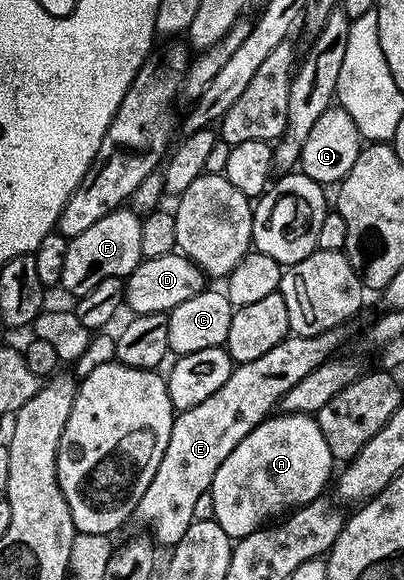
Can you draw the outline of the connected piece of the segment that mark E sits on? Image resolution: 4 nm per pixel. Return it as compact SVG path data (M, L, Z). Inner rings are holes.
M340 326L319 335L291 333L280 341L280 345L272 345L264 357L237 364L232 377L228 377L212 397L175 414L168 449L164 449L164 457L160 457L160 465L156 465L156 477L152 477L152 485L144 489L144 497L140 497L133 513L133 518L139 519L159 544L173 545L188 533L188 525L194 523L196 501L209 491L216 469L224 465L224 457L228 457L256 425L270 418L292 385L308 377L312 369L337 352L334 350L345 341L346 330L345 326Z

